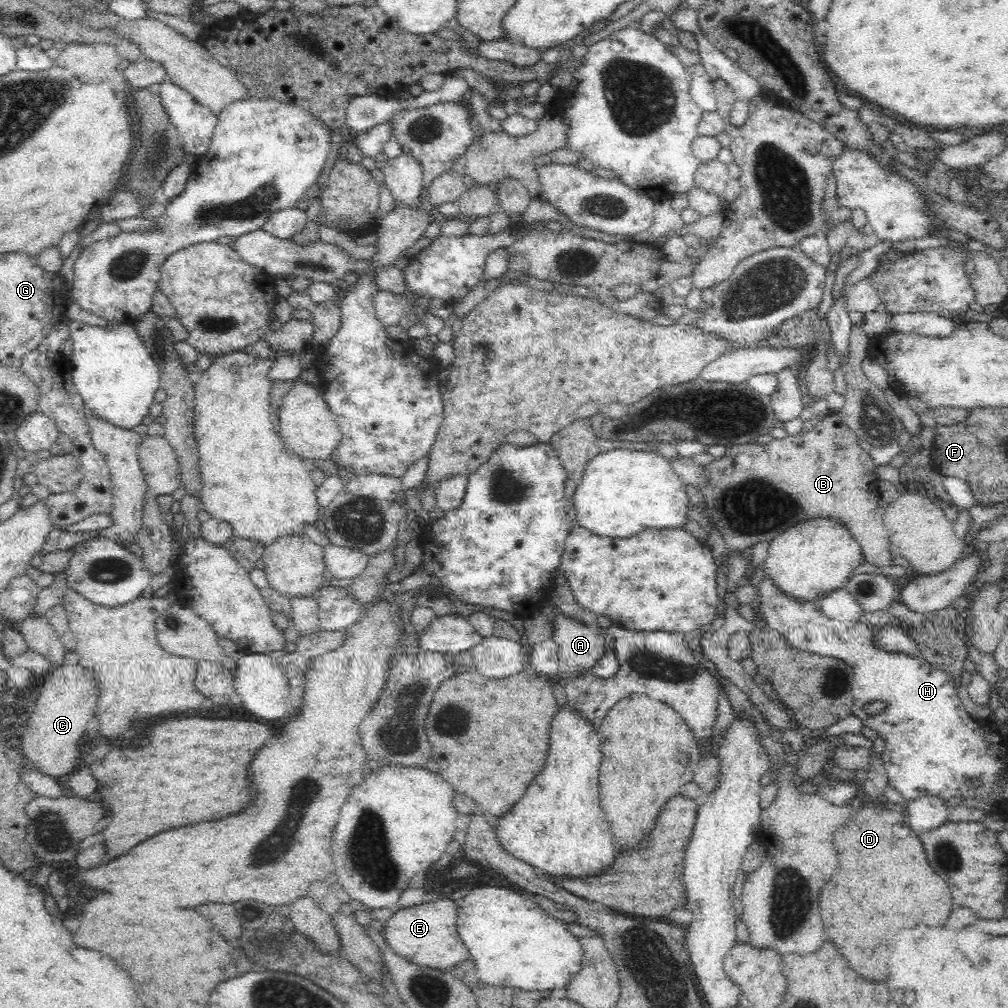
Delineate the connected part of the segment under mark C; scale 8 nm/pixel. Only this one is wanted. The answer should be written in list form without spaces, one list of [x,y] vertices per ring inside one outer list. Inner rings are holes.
[[[78,663],[57,665],[54,671],[45,674],[40,685],[42,690],[29,698],[32,706],[30,722],[21,739],[20,751],[30,767],[62,781],[76,771],[78,744],[82,736],[86,735],[88,722],[97,716],[100,683],[96,673]]]

